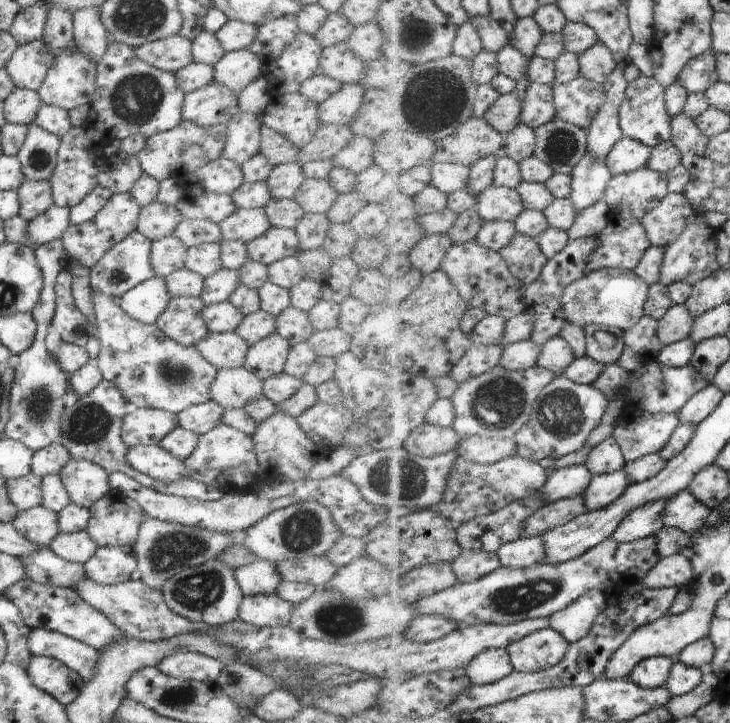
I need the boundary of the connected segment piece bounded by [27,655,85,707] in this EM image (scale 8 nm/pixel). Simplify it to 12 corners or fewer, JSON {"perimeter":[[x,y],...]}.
{"perimeter":[[32,655],[27,671],[36,688],[64,707],[85,685],[55,658]]}

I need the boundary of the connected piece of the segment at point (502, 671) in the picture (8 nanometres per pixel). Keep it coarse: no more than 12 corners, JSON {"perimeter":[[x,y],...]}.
{"perimeter":[[508,649],[480,653],[467,671],[475,685],[504,680],[516,670]]}

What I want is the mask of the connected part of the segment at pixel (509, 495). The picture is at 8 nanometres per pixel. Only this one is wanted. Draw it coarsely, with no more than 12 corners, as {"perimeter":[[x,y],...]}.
{"perimeter":[[460,455],[437,509],[459,529],[543,490],[541,462]]}

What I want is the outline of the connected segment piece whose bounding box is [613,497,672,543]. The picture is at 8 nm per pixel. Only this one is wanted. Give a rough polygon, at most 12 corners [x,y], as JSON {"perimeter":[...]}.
{"perimeter":[[672,497],[634,510],[613,538],[627,543],[656,536]]}

